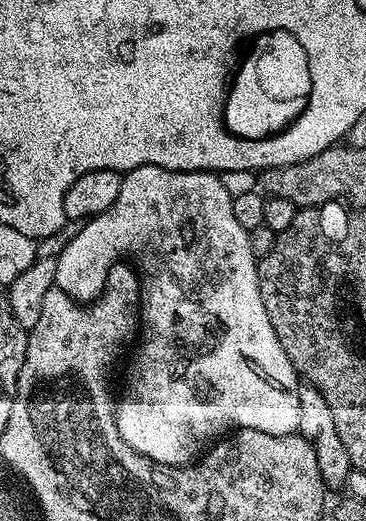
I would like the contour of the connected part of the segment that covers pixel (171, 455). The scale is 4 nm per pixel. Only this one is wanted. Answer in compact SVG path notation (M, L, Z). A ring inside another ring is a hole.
M139 166L138 168L132 168L130 172L124 173L121 177L121 185L119 186L119 198L115 198L115 202L111 202L111 206L103 214L94 216L93 219L85 221L83 230L80 230L79 234L75 235L75 238L71 239L71 242L67 243L67 248L62 253L58 254L57 269L55 270L54 285L61 288L72 300L78 302L92 302L101 295L102 290L105 288L105 279L109 277L109 272L113 269L115 264L122 262L132 262L140 277L141 277L141 319L139 321L139 341L141 345L137 348L137 364L133 364L129 368L129 377L125 380L125 393L120 393L119 399L115 404L115 415L117 417L117 429L119 434L123 438L123 442L127 442L127 446L131 446L131 450L135 450L141 456L146 456L148 460L153 461L154 464L167 464L170 468L180 468L182 466L188 466L198 459L206 451L207 445L210 442L216 441L218 438L224 437L230 430L240 430L242 428L250 428L251 430L263 430L267 434L275 434L276 436L288 436L297 432L299 426L299 390L301 384L299 383L299 377L293 368L293 363L287 358L287 354L283 350L283 346L279 342L279 338L275 334L275 330L271 326L271 318L267 318L267 310L263 306L263 298L259 294L259 278L257 277L257 259L251 254L251 242L249 241L249 232L243 230L243 226L239 226L238 220L235 218L235 214L231 211L233 205L233 197L231 194L227 194L227 190L223 186L220 175L212 172L172 172L166 168L160 168L159 166ZM211 382L225 382L225 422L213 426L211 424Z

